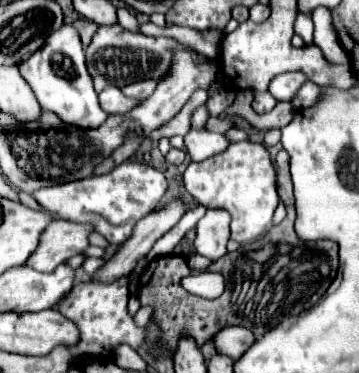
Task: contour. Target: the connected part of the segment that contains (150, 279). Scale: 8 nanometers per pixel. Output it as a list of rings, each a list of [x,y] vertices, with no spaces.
[[[280,150],[276,154],[276,184],[278,196],[286,204],[288,216],[258,242],[242,246],[242,254],[228,252],[220,262],[212,264],[214,272],[224,274],[226,290],[216,300],[206,300],[190,294],[182,288],[180,280],[190,274],[190,266],[184,256],[162,256],[148,264],[140,276],[140,302],[142,306],[154,306],[154,320],[164,330],[164,340],[170,344],[170,352],[176,350],[180,330],[186,330],[196,338],[198,346],[214,338],[224,326],[240,324],[248,326],[256,338],[262,338],[264,332],[274,328],[284,316],[300,314],[312,308],[332,284],[338,272],[338,244],[332,240],[306,242],[294,232],[294,194],[288,172],[288,154]]]

